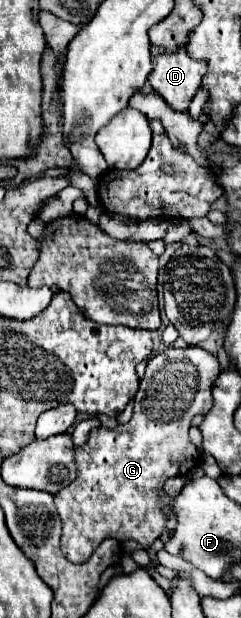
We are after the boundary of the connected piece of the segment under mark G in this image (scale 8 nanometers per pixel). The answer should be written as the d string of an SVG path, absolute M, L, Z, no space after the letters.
M202 348L186 350L166 350L156 354L146 368L140 388L134 396L134 414L128 424L120 424L114 430L104 426L90 430L86 444L74 450L76 458L76 480L54 494L56 510L62 518L62 552L70 562L86 562L94 548L104 538L116 538L120 542L136 540L148 548L162 532L166 532L166 516L162 510L162 486L174 476L188 474L200 464L200 450L190 442L188 428L196 414L206 414L212 408L212 386L218 374L222 372L214 354L208 354Z

